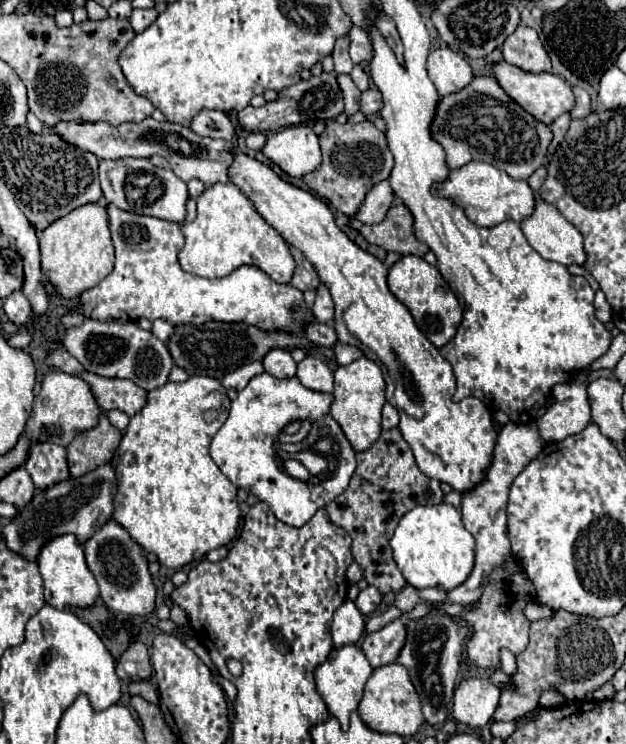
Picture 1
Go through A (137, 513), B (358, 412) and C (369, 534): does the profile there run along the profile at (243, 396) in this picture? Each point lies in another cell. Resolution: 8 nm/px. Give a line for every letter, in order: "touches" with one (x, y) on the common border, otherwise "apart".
A: touches (211, 456)
B: touches (339, 424)
C: touches (348, 483)

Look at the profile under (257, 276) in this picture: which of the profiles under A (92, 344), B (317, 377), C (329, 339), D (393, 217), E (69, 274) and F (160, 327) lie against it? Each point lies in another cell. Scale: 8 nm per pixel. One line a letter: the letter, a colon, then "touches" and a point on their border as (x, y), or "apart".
A: touches (100, 320)
B: apart
C: touches (307, 326)
D: apart
E: touches (114, 253)
F: touches (163, 319)

